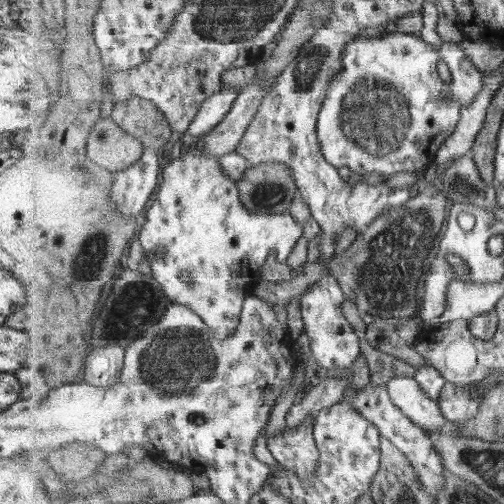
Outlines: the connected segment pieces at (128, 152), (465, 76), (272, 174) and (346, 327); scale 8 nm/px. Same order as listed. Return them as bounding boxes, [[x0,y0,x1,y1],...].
[[87,117,145,172],[317,32,485,188],[236,163,302,215],[301,275,361,373]]

